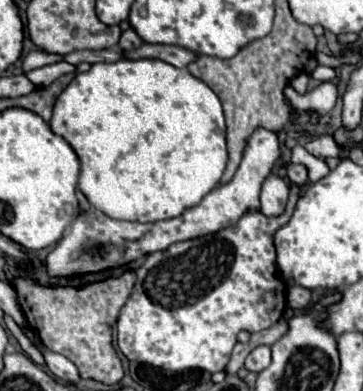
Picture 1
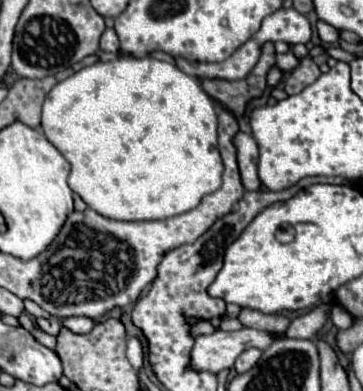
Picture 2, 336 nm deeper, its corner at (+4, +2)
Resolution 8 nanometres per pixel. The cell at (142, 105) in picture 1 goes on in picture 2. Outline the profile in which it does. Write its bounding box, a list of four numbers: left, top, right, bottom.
[42,57,224,221]

